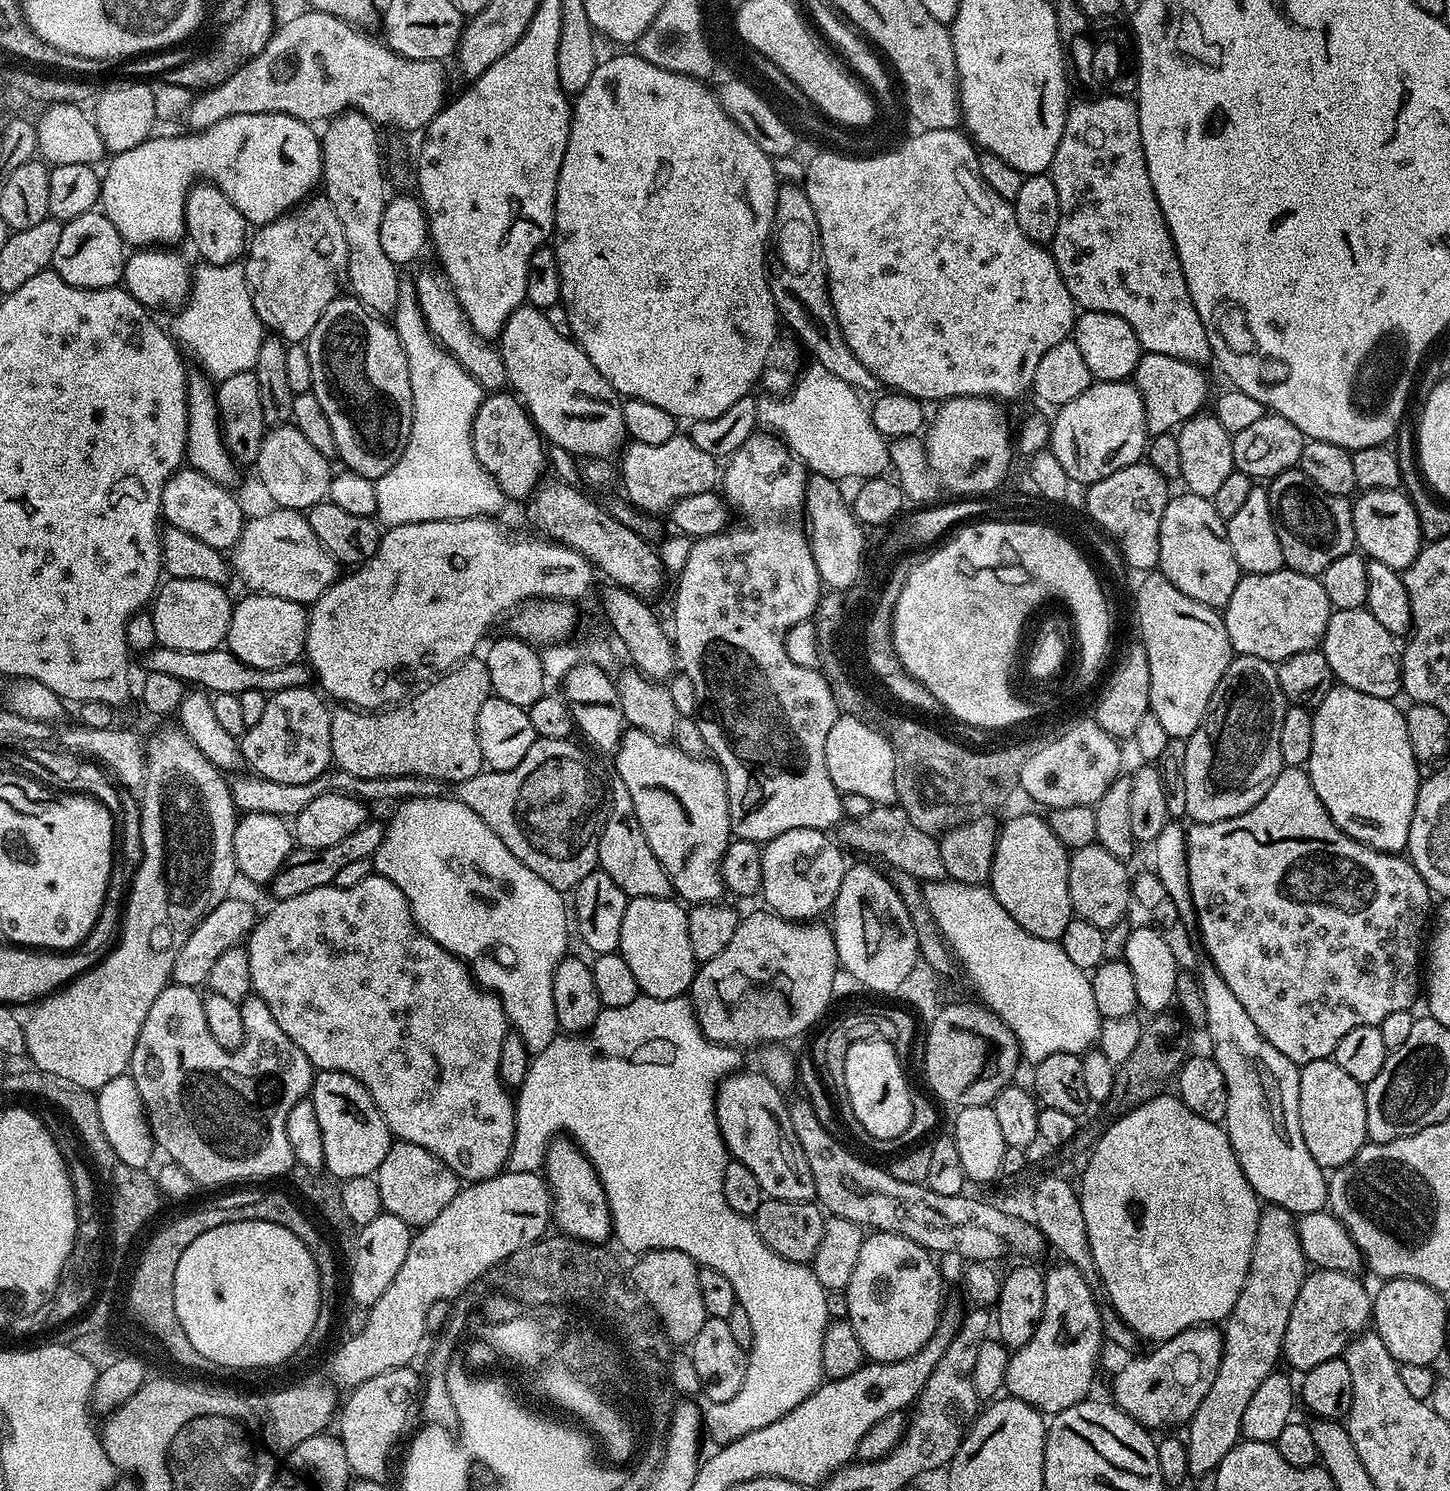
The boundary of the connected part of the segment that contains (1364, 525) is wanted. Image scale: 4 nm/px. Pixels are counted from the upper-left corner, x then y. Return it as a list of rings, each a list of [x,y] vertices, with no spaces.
[[[1361,491],[1352,500],[1352,517],[1354,518],[1356,548],[1368,560],[1382,562],[1399,573],[1403,573],[1404,569],[1412,565],[1422,547],[1420,513],[1403,491]]]

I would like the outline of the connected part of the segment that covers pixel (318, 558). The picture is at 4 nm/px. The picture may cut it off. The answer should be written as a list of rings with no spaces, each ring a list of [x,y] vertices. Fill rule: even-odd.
[[[277,508],[267,516],[249,519],[230,554],[233,573],[254,594],[286,598],[311,605],[340,576],[340,564],[325,550],[299,509]]]

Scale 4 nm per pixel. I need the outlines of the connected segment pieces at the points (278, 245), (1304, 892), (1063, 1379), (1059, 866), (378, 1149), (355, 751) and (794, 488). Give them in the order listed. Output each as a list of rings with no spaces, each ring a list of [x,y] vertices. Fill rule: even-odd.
[[[305,199],[289,212],[283,212],[274,222],[259,225],[246,244],[244,276],[252,290],[254,310],[265,329],[271,330],[285,342],[307,341],[314,326],[318,326],[318,318],[322,318],[322,310],[326,310],[326,306],[336,299],[348,274],[348,251],[346,234],[342,234],[342,222],[338,222],[338,214],[329,200],[312,199]]]
[[[1281,767],[1279,774],[1272,779],[1270,790],[1266,790],[1264,797],[1250,810],[1222,822],[1193,823],[1191,827],[1187,829],[1190,894],[1196,911],[1196,928],[1208,951],[1205,952],[1207,959],[1211,960],[1218,974],[1226,978],[1226,986],[1230,986],[1234,998],[1242,1002],[1254,1026],[1258,1026],[1274,1050],[1286,1054],[1286,1058],[1298,1066],[1312,1060],[1327,1060],[1338,1042],[1342,1042],[1342,1037],[1350,1034],[1354,1026],[1378,1026],[1382,1018],[1394,1014],[1394,1010],[1409,1010],[1413,1007],[1416,995],[1422,992],[1422,941],[1426,936],[1424,923],[1430,920],[1428,903],[1434,900],[1433,893],[1411,860],[1394,852],[1379,852],[1347,836],[1330,818],[1326,806],[1322,806],[1322,798],[1318,798],[1304,768]]]
[[[1059,1262],[1052,1269],[1044,1272],[1046,1302],[1042,1318],[1026,1346],[1015,1349],[1009,1355],[1008,1369],[1004,1378],[1007,1395],[1014,1400],[1021,1400],[1034,1406],[1039,1412],[1055,1414],[1089,1399],[1092,1379],[1096,1376],[1096,1363],[1100,1360],[1100,1343],[1105,1343],[1103,1322],[1100,1321],[1101,1307],[1096,1306],[1096,1296],[1092,1293],[1093,1285],[1067,1262]]]
[[[1016,816],[999,829],[990,887],[998,902],[1002,902],[1006,914],[1010,914],[1010,918],[1014,918],[1014,922],[1018,922],[1022,930],[1034,934],[1034,938],[1059,940],[1068,923],[1074,919],[1068,885],[1069,855],[1069,849],[1056,837],[1051,823],[1045,817],[1043,820],[1040,816]]]
[[[317,1071],[312,1081],[310,1099],[314,1111],[318,1113],[318,1126],[322,1130],[327,1175],[340,1182],[359,1176],[372,1176],[378,1166],[382,1166],[382,1158],[386,1158],[394,1137],[366,1086],[362,1086],[358,1078],[350,1078],[350,1074]]]
[[[469,658],[420,690],[416,697],[405,699],[398,710],[337,707],[330,722],[332,764],[358,778],[425,776],[452,786],[477,776],[485,762],[478,746],[476,715],[482,710],[482,702],[493,695],[483,659]]]
[[[757,430],[747,436],[742,446],[738,446],[738,450],[734,450],[734,454],[727,457],[725,464],[728,465],[725,468],[723,465],[718,488],[729,509],[740,508],[741,520],[740,524],[733,523],[712,536],[697,539],[686,558],[686,566],[682,566],[682,570],[678,573],[677,580],[680,581],[676,584],[676,605],[672,608],[672,628],[670,624],[678,668],[681,673],[690,678],[691,685],[694,686],[694,696],[697,699],[697,726],[702,732],[702,738],[705,739],[705,746],[711,759],[715,760],[724,772],[724,781],[728,787],[728,813],[732,836],[737,840],[767,842],[778,838],[778,834],[786,834],[786,830],[802,830],[803,828],[832,830],[845,819],[844,807],[840,802],[842,794],[836,789],[834,782],[830,782],[830,770],[826,770],[826,734],[830,734],[830,726],[834,726],[838,715],[834,695],[831,694],[830,686],[827,685],[826,678],[819,670],[792,662],[784,649],[785,633],[798,623],[811,621],[815,617],[816,607],[822,595],[822,583],[818,570],[814,566],[810,536],[802,527],[800,517],[804,511],[806,482],[810,473],[803,462],[784,445],[784,441],[767,430]]]

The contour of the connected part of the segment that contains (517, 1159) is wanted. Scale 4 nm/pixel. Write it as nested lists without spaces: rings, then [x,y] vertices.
[[[641,994],[634,998],[634,1002],[629,1002],[626,1006],[601,1007],[598,1018],[587,1032],[558,1034],[552,1039],[550,1046],[546,1046],[546,1050],[532,1056],[532,1065],[526,1070],[526,1082],[522,1082],[522,1086],[514,1096],[516,1101],[514,1142],[506,1165],[507,1171],[510,1172],[536,1172],[543,1163],[544,1152],[549,1144],[563,1134],[583,1152],[594,1166],[604,1187],[608,1208],[612,1211],[614,1240],[617,1240],[626,1251],[643,1254],[654,1250],[682,1250],[682,1254],[690,1254],[690,1258],[696,1265],[718,1270],[718,1274],[725,1276],[730,1281],[730,1286],[734,1286],[736,1302],[742,1306],[742,1310],[746,1310],[746,1315],[750,1317],[754,1330],[754,1342],[748,1352],[746,1378],[742,1378],[742,1390],[738,1390],[738,1394],[730,1398],[730,1402],[711,1402],[702,1412],[702,1424],[707,1435],[709,1432],[717,1440],[715,1443],[720,1446],[729,1444],[731,1440],[737,1440],[740,1436],[745,1436],[748,1432],[758,1430],[762,1426],[770,1426],[770,1422],[778,1422],[778,1418],[790,1414],[794,1406],[798,1406],[814,1389],[820,1387],[825,1379],[822,1370],[822,1334],[830,1319],[826,1310],[826,1290],[822,1282],[818,1282],[818,1278],[812,1273],[811,1267],[798,1262],[790,1262],[774,1254],[774,1250],[770,1250],[770,1246],[762,1242],[755,1223],[749,1217],[738,1214],[738,1210],[730,1210],[730,1206],[726,1206],[726,1194],[722,1194],[722,1174],[726,1174],[726,1166],[730,1157],[716,1117],[716,1094],[720,1081],[725,1080],[727,1076],[732,1075],[741,1067],[740,1056],[741,1053],[732,1045],[719,1044],[706,1038],[706,1034],[702,1034],[692,1009],[692,1001],[687,995],[674,998],[650,998]]]

